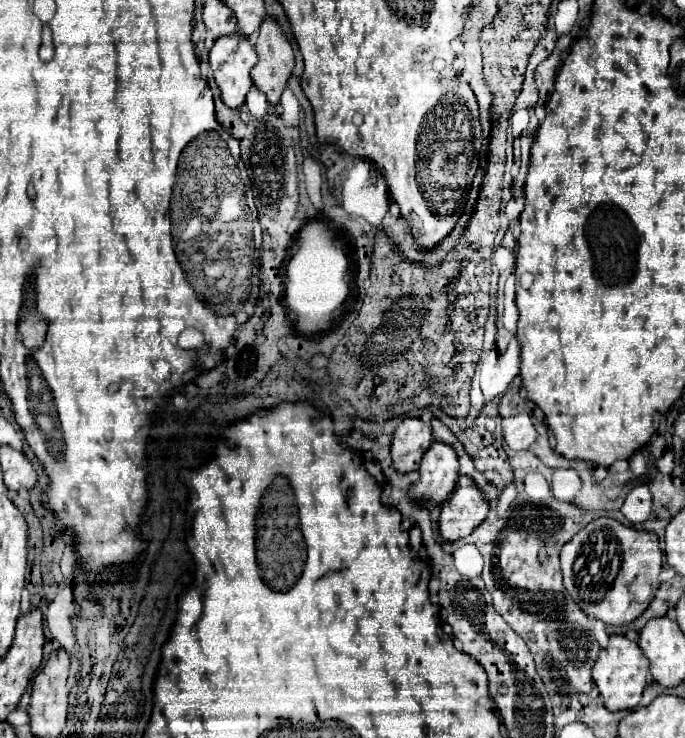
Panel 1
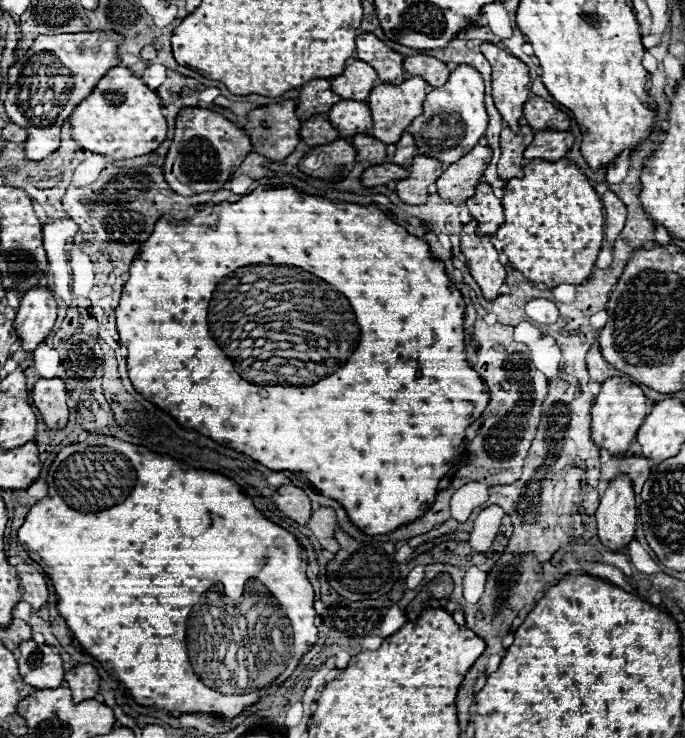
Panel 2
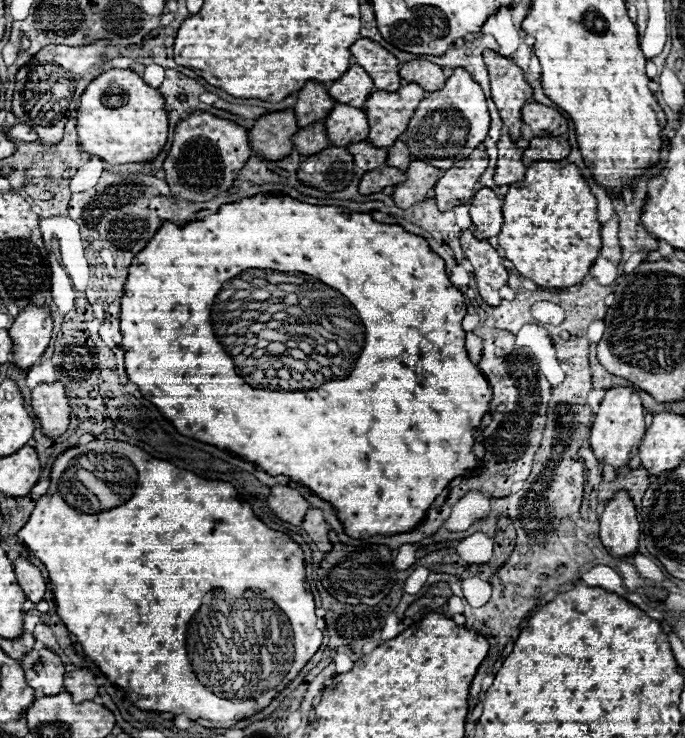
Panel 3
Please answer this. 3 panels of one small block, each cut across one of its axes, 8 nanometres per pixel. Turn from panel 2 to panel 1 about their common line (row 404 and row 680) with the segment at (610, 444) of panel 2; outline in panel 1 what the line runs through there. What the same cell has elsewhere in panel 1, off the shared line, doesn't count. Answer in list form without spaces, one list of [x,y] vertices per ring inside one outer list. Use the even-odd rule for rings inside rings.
[[[610,636],[608,648],[600,650],[600,656],[592,668],[592,680],[602,696],[602,704],[610,712],[618,710],[632,710],[640,704],[642,692],[646,688],[648,680],[648,662],[642,654],[642,650],[630,642],[626,636]]]

